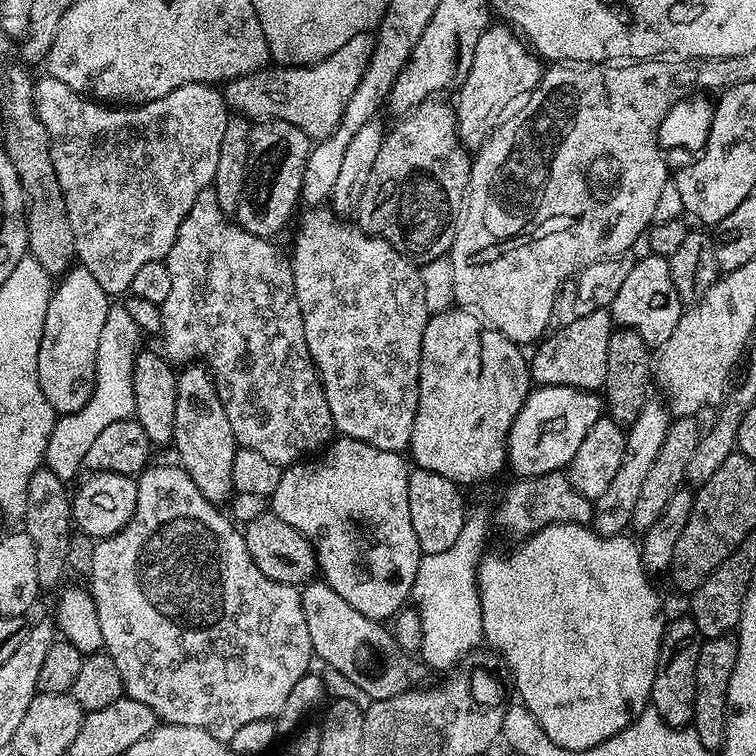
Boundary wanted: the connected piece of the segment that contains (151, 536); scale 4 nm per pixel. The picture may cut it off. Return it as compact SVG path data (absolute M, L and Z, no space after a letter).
M172 464L144 468L136 480L138 506L130 522L126 522L126 526L118 534L95 541L94 568L90 577L92 601L98 610L98 626L102 626L103 651L107 652L110 658L114 658L118 674L122 674L126 695L131 700L150 706L150 710L154 710L156 717L165 724L198 726L214 734L214 738L231 742L234 734L242 730L242 726L279 717L282 706L286 706L290 690L294 690L294 685L298 683L298 678L309 675L311 668L308 667L314 664L310 629L306 626L306 614L302 612L300 588L274 582L274 578L266 578L266 574L262 574L262 570L258 570L258 566L254 564L254 558L250 558L250 550L246 550L243 531L217 505L204 499L202 490L194 486L183 468Z

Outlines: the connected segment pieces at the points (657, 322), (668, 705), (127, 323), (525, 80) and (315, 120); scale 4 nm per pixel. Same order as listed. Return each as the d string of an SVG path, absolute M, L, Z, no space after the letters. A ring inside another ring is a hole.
M651 255L637 260L630 274L622 281L610 311L619 327L634 330L649 348L656 350L665 344L670 334L674 334L674 326L678 326L680 315L686 311L684 301L678 298L678 290L674 290L674 278L670 278L667 259Z
M691 618L676 620L667 625L660 643L656 677L652 687L651 707L671 728L687 728L694 714L694 694L696 693L696 671L702 637L698 626Z
M116 303L109 307L106 326L102 326L102 342L98 342L96 359L96 385L92 391L92 397L88 399L82 410L78 410L74 415L61 415L57 419L55 435L52 437L51 447L46 457L52 472L58 474L58 478L65 482L75 481L76 474L81 473L81 464L86 450L89 449L96 435L114 422L120 419L130 420L134 416L132 367L136 361L137 351L141 347L142 333L140 327L134 322L134 318L126 314L123 303ZM60 436L64 436L64 440Z
M496 22L489 26L482 38L478 38L470 74L466 74L455 93L456 127L460 129L460 141L464 143L465 148L479 149L492 135L496 125L505 119L509 109L521 98L527 97L529 92L534 91L541 75L540 57L507 23Z
M360 32L346 46L338 46L334 54L307 66L265 66L259 72L248 72L223 85L225 104L233 113L247 116L249 121L285 120L306 133L309 140L325 140L338 125L350 96L362 82L362 74L372 57L374 40L368 32Z

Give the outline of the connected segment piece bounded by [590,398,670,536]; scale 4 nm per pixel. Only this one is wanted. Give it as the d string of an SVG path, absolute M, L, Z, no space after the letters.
M648 399L646 406L642 406L642 414L638 414L638 418L634 418L634 422L627 425L622 466L618 466L614 482L610 482L610 486L606 486L606 491L594 502L590 527L599 536L622 536L632 528L632 515L638 502L642 481L646 478L654 458L658 458L658 446L662 446L663 440L666 439L666 430L670 423L667 407L659 399L657 400Z

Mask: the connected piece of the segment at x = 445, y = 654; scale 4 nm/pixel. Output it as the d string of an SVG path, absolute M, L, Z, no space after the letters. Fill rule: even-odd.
M476 504L473 508L471 505L454 546L440 554L420 557L411 599L419 609L422 622L422 646L419 655L429 669L455 669L459 665L456 663L484 640L476 569L486 555L484 547L488 544L488 531L491 528L494 528L493 509L484 504Z

